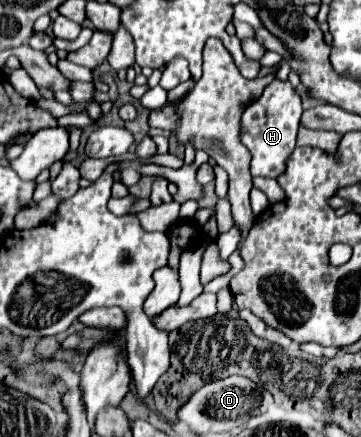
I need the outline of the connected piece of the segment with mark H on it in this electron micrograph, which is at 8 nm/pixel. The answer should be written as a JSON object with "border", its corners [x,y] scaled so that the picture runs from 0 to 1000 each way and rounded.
{"border":[[[759,178],[726,220],[693,238],[670,265],[670,325],[698,352],[698,403],[770,407],[792,389],[792,371],[820,339],[820,302],[837,265],[837,229],[803,183]]]}

